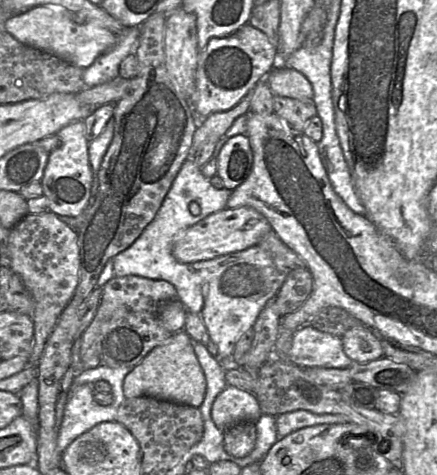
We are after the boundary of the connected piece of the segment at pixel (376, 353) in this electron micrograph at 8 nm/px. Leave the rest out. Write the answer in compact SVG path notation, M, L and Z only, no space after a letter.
M365 325L350 328L340 338L344 353L353 362L367 363L384 356L380 341Z

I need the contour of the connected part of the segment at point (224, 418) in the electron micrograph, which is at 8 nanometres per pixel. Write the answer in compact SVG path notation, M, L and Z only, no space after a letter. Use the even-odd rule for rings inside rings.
M227 385L218 394L211 408L211 418L222 431L237 423L254 423L261 415L255 395L232 385Z

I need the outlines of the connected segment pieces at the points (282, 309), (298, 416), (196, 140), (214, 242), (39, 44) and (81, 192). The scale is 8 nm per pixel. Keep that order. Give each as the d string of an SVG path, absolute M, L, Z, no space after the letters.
M307 267L290 270L273 303L280 317L294 312L308 299L313 290L313 276Z
M307 410L286 412L275 417L278 438L283 438L299 429L320 424L342 424L347 422L339 414L314 414Z
M254 89L250 90L236 105L225 111L218 111L200 119L193 135L192 145L189 149L189 157L197 148L208 139L220 140L230 128L236 118L249 112L251 98Z
M247 206L227 207L208 215L182 232L172 252L175 259L182 263L210 260L258 245L270 230L269 221L257 210Z
M46 6L34 7L24 13L13 15L5 22L5 29L26 46L52 53L82 69L89 67L117 40L116 34L104 27L93 23L77 23L61 15L58 10Z
M74 121L57 133L59 146L49 153L47 165L40 184L48 200L48 211L57 216L77 217L87 205L93 184L94 174L90 167L85 124Z

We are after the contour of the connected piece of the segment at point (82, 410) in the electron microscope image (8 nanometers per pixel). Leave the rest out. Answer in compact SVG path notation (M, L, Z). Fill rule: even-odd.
M101 365L93 369L86 369L74 378L70 388L70 398L64 408L63 419L57 439L57 446L60 453L63 453L77 437L89 431L97 424L116 421L118 408L125 399L123 382L132 369L133 367L109 367ZM99 380L104 380L111 386L111 394L113 396L111 405L101 406L94 400L92 385Z

